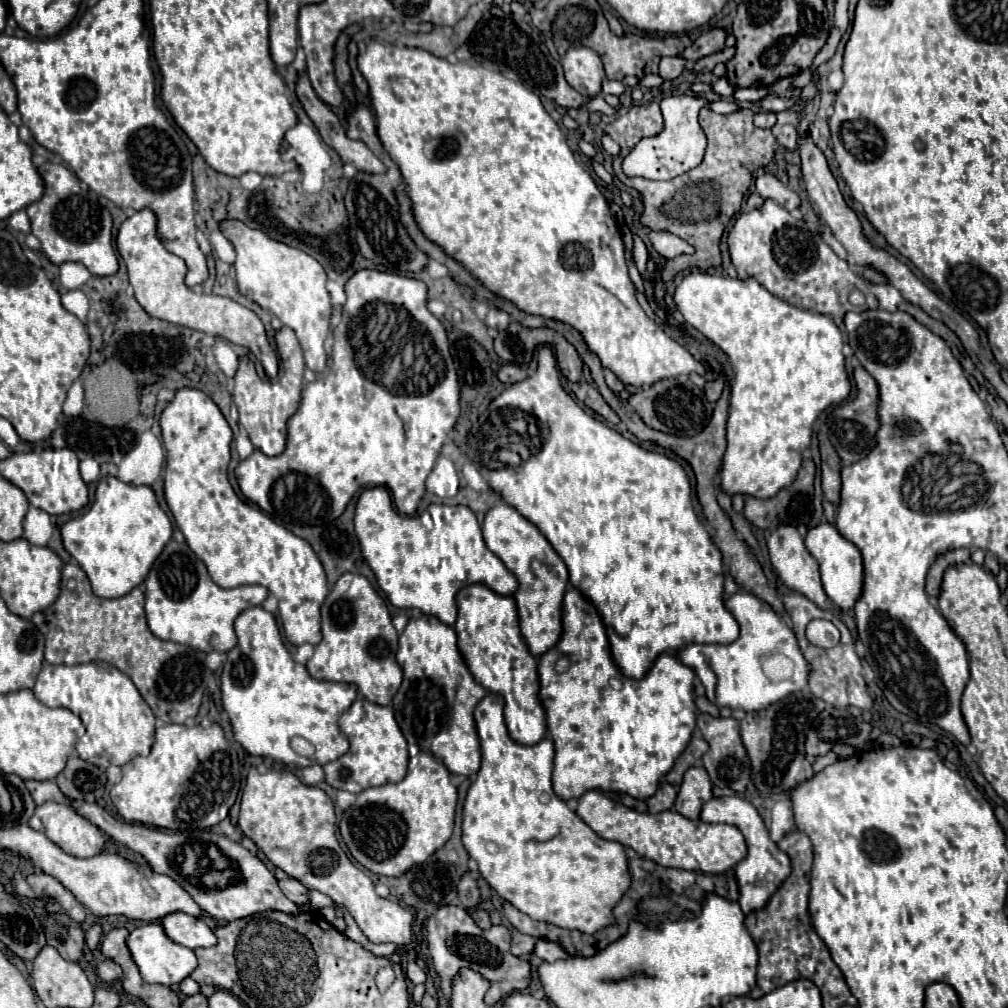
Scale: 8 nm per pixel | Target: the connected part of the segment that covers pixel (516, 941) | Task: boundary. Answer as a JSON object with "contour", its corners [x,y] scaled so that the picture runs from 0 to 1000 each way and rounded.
{"contour":[[[506,921],[506,927],[508,927],[508,946],[510,948],[524,948],[524,946],[528,946],[530,937],[532,937],[530,929],[518,927],[512,921]]]}

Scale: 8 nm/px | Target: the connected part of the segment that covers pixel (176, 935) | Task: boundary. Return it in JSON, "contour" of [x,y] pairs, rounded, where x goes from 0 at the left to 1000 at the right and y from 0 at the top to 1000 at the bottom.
{"contour":[[[171,905],[161,911],[161,921],[165,929],[185,940],[204,940],[214,937],[212,925],[200,911],[190,911],[183,905]]]}

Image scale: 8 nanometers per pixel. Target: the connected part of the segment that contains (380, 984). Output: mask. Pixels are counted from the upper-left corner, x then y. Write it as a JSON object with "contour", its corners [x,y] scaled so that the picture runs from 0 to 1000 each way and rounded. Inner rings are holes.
{"contour":[[[389,959],[378,960],[373,967],[373,977],[378,984],[383,983],[392,972]]]}

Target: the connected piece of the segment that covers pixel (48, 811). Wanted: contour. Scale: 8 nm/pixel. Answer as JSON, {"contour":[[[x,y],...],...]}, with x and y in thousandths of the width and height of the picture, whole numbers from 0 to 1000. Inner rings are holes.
{"contour":[[[60,796],[38,800],[28,817],[75,851],[91,851],[103,841],[101,823]]]}

